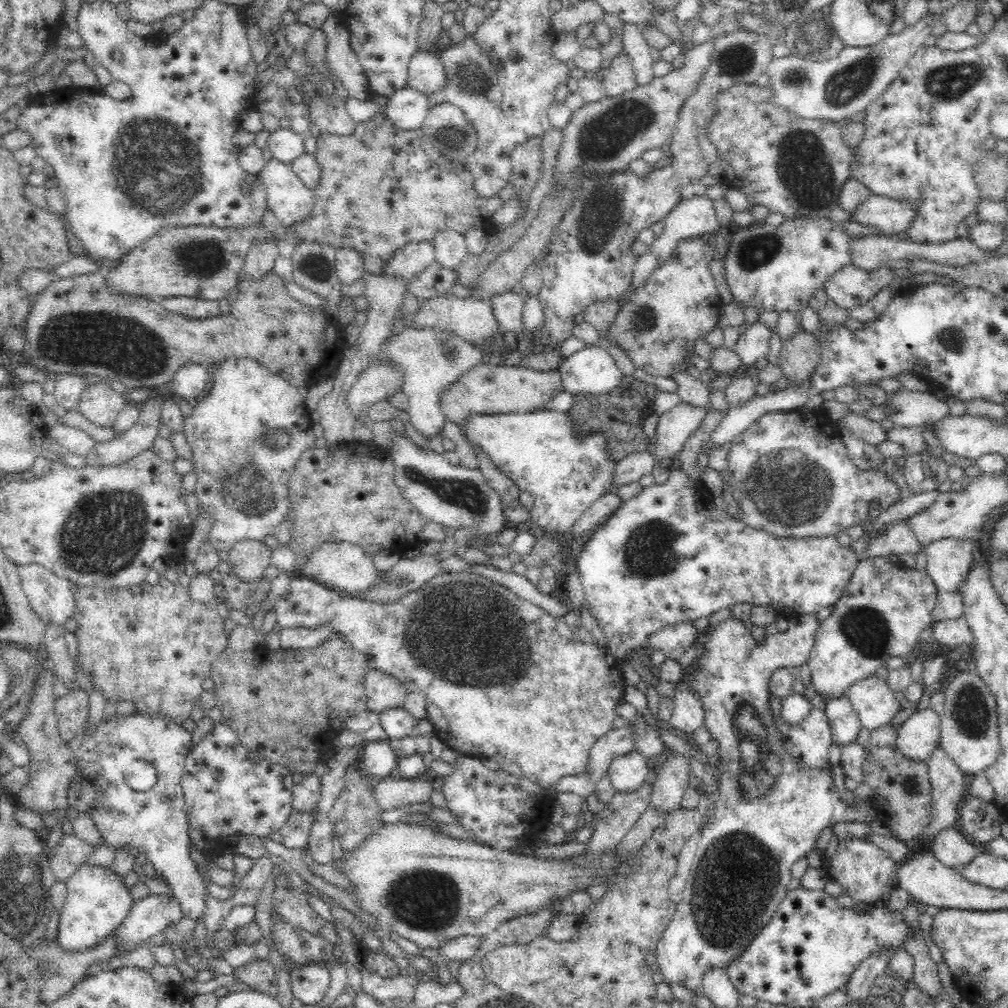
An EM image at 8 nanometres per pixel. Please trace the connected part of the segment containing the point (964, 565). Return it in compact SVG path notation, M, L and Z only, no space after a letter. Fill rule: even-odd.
M945 538L924 545L927 567L939 593L960 593L974 564L974 543Z

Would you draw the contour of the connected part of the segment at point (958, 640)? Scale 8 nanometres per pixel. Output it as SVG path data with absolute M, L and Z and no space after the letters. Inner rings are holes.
M964 616L950 620L938 620L931 624L934 643L948 648L972 649L972 633Z

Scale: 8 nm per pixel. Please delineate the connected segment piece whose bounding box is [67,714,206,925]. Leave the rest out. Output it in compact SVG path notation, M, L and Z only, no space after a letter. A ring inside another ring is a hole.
M136 714L125 719L117 719L114 716L107 724L101 721L96 733L86 733L84 728L68 746L80 761L78 772L72 778L67 791L69 806L90 814L103 836L101 842L114 845L116 848L121 844L132 844L140 853L145 854L152 861L155 870L168 881L171 894L177 899L183 916L187 916L198 925L203 921L206 910L206 884L196 873L195 863L189 853L188 821L181 785L186 756L191 750L191 734L167 716L159 714ZM134 760L145 760L154 765L157 779L154 786L147 791L134 791L126 782L125 767Z

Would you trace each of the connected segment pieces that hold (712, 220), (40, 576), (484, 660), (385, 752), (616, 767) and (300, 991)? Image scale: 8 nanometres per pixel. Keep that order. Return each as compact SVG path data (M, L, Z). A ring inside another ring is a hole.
M696 196L695 198L688 199L682 202L681 206L678 206L664 218L663 221L665 229L660 236L656 237L649 244L649 251L654 255L656 259L653 266L655 270L661 268L672 256L676 243L679 240L690 237L702 237L707 234L716 233L720 226L716 220L715 210L712 201L708 199L708 196Z
M38 564L17 565L20 586L26 593L32 611L45 627L64 626L74 614L72 582L56 577Z
M468 571L437 573L422 588L406 593L406 596L398 598L396 602L368 601L362 597L345 596L309 577L296 578L294 576L290 580L290 589L286 595L276 598L273 609L276 611L280 629L316 628L320 624L329 622L335 630L334 634L341 634L369 659L371 669L378 669L398 680L408 693L418 692L423 696L426 710L425 718L433 724L434 735L445 744L446 748L482 760L496 760L504 772L530 780L530 782L538 785L542 794L548 796L556 794L557 782L563 776L585 771L587 756L592 746L597 744L602 736L613 730L612 722L614 722L615 708L618 702L623 699L626 685L621 672L621 661L612 656L608 648L580 642L574 636L572 628L567 626L566 619L550 617L542 609L516 597L508 588L502 587L478 573Z
M388 740L370 741L363 743L359 762L366 776L377 781L389 778L390 772L397 766L398 758Z
M631 751L614 758L607 774L615 792L634 792L648 778L647 759L640 753Z
M314 965L292 968L289 971L290 986L294 998L303 1006L316 1006L324 998L330 984L329 971Z

